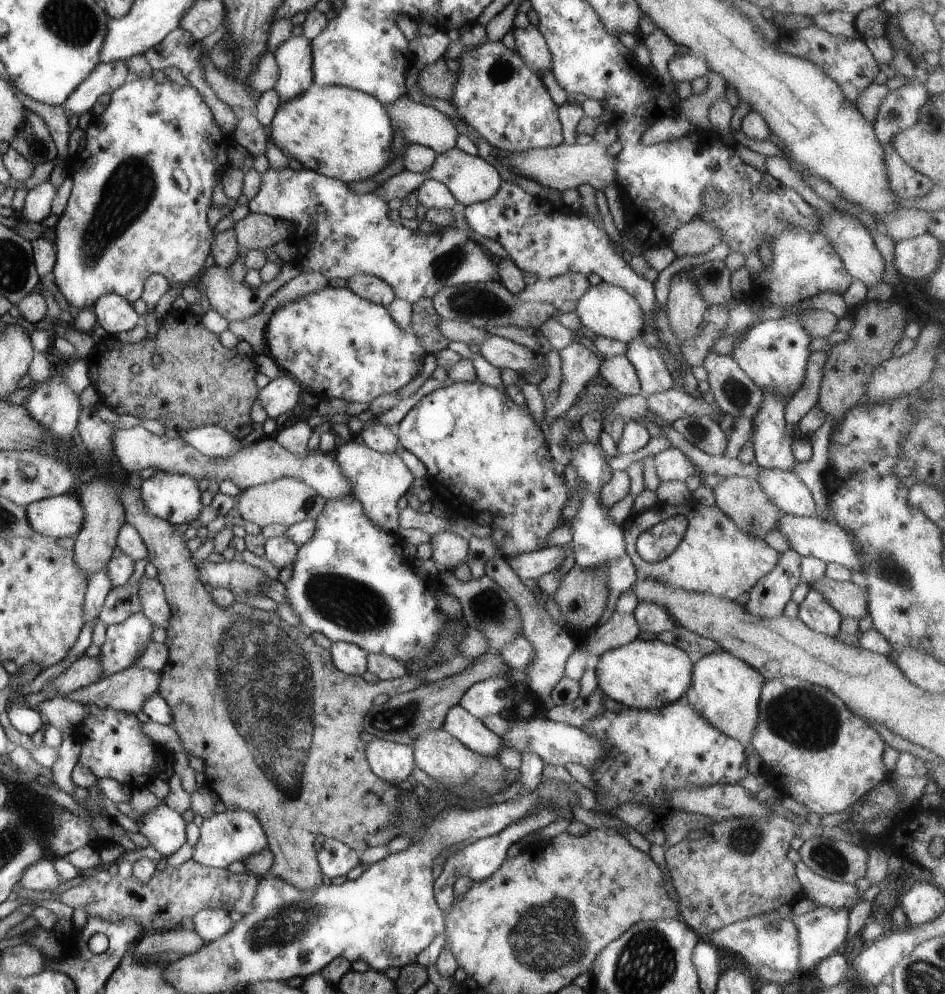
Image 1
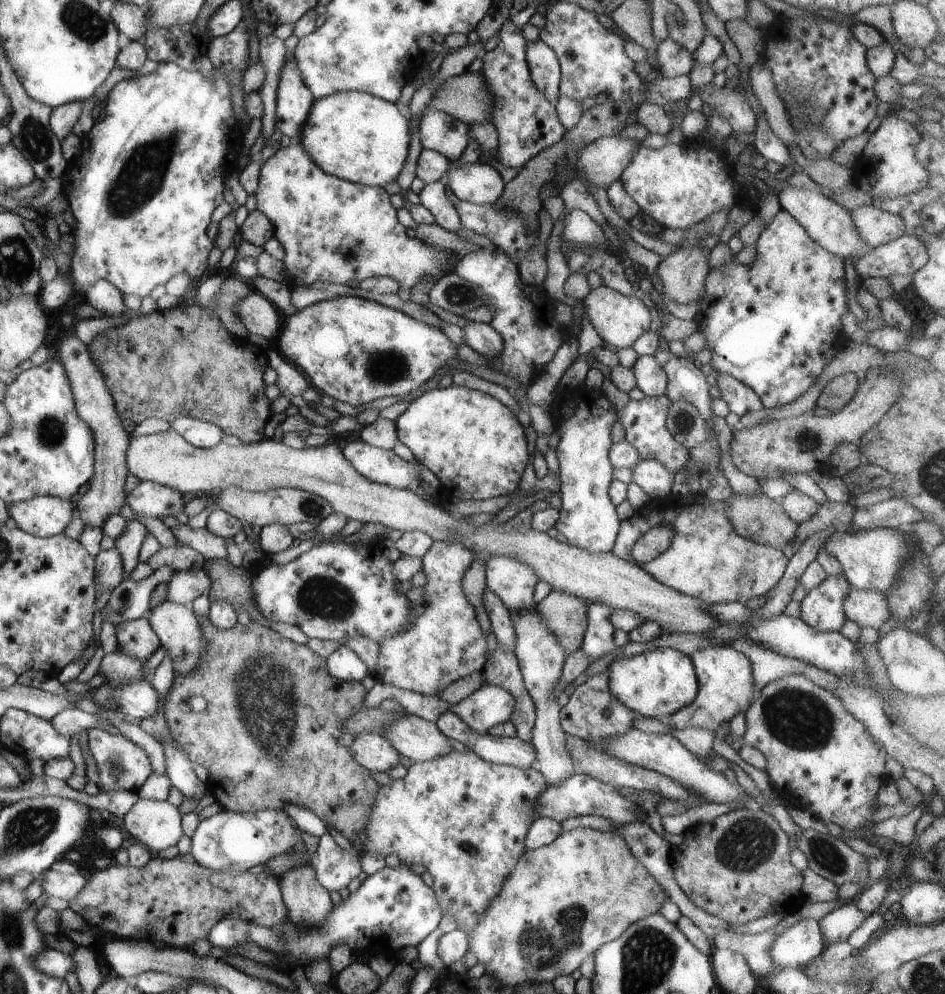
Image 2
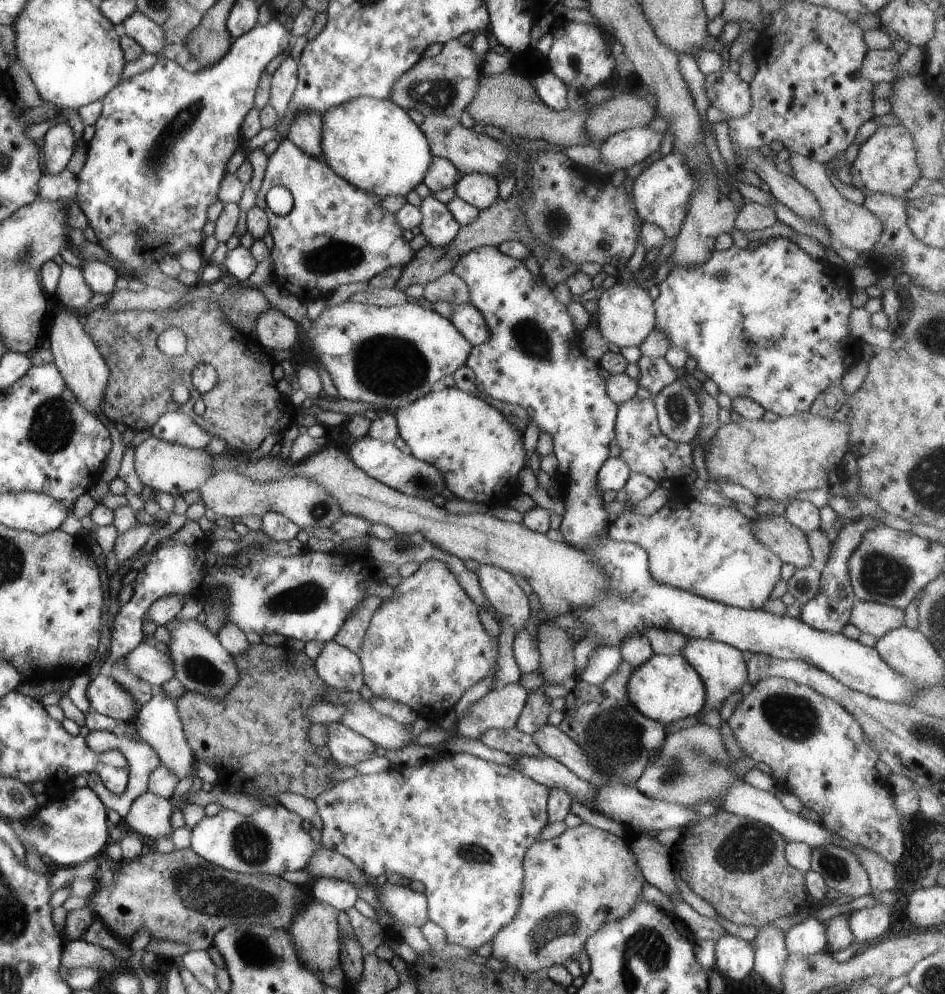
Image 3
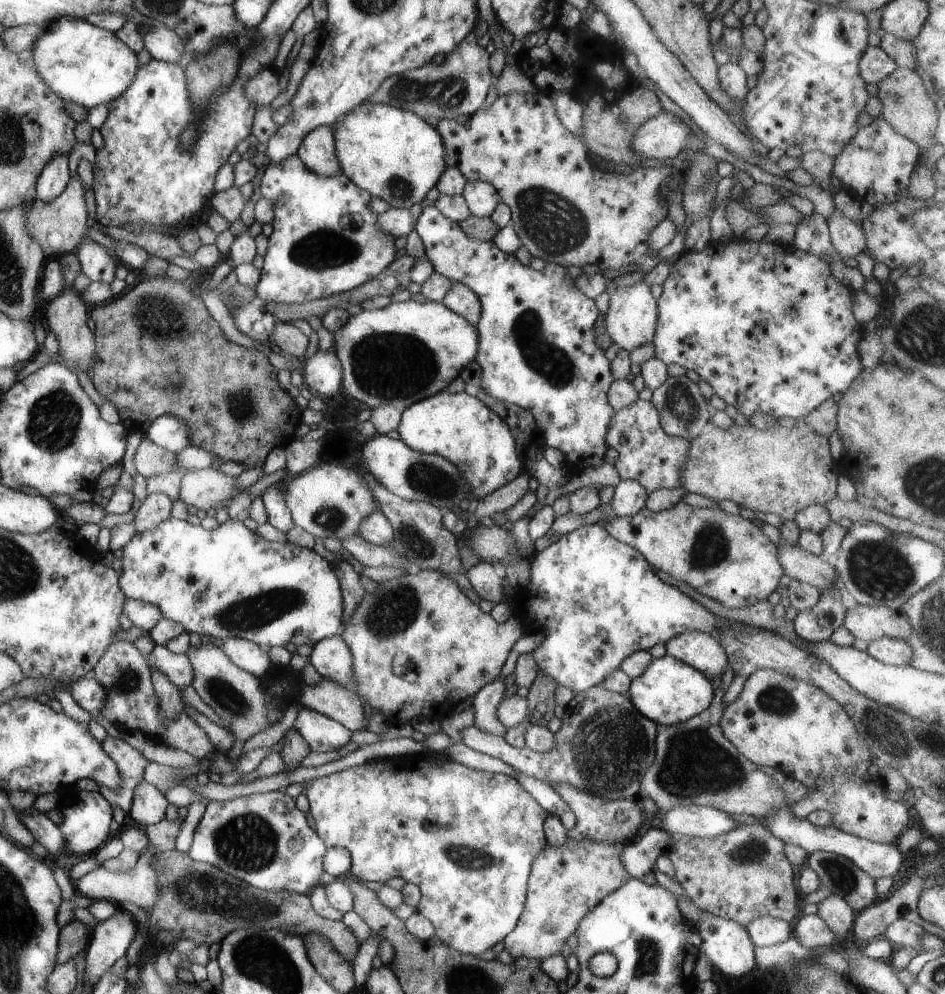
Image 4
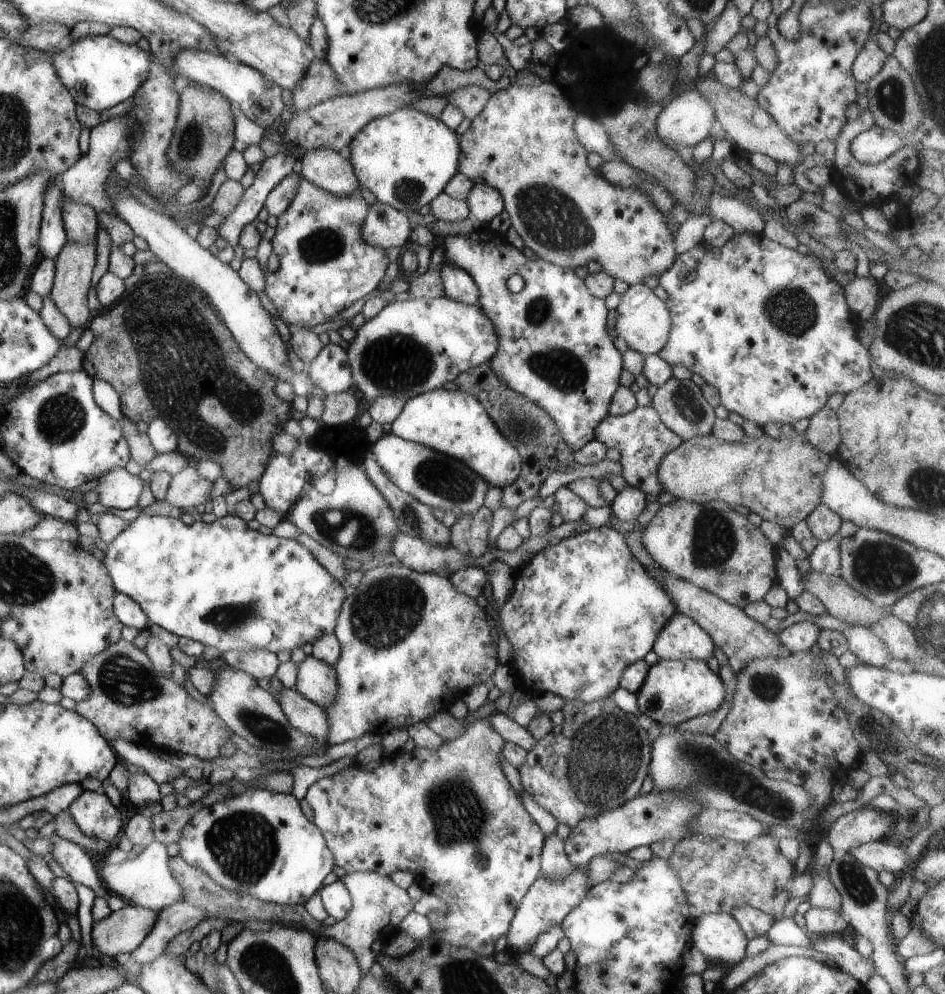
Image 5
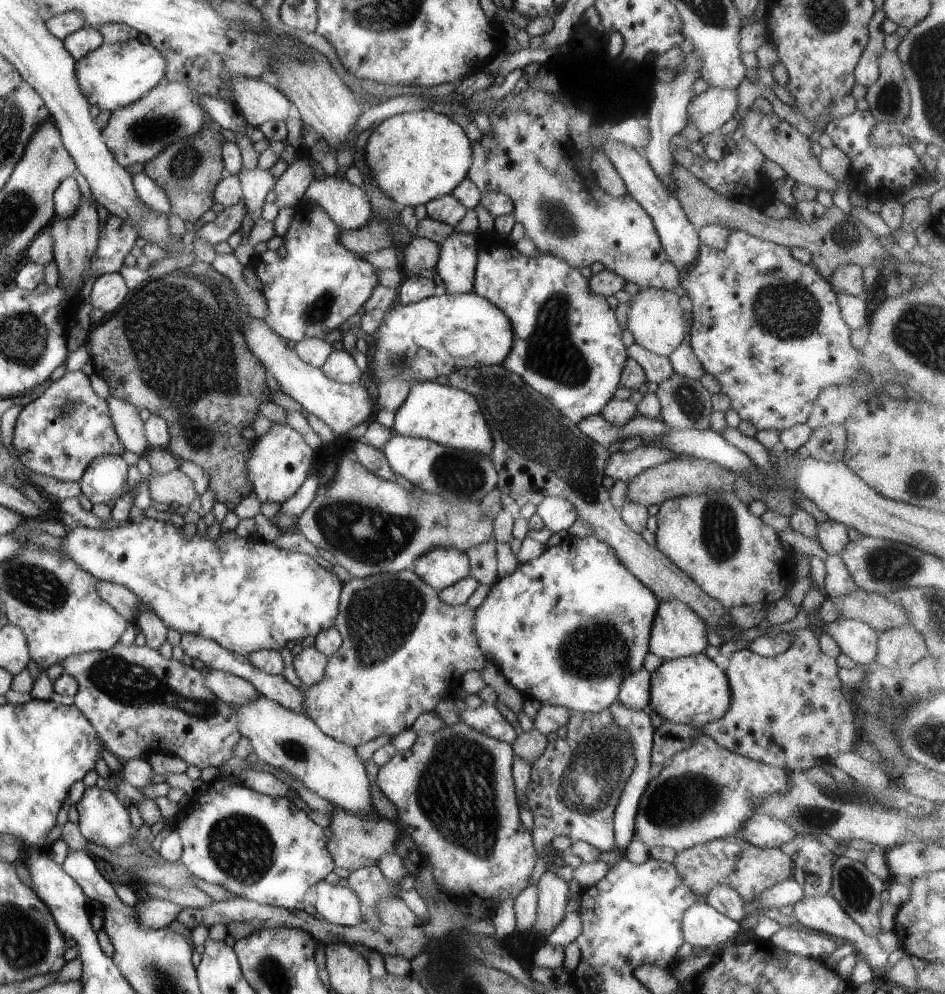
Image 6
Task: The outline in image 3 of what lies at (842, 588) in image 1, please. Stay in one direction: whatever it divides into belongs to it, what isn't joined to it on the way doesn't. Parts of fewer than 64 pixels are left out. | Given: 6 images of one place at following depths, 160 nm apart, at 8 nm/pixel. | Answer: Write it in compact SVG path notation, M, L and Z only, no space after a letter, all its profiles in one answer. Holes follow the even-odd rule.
M857 599L851 610L849 622L857 626L861 633L873 634L880 638L905 624L905 610Z

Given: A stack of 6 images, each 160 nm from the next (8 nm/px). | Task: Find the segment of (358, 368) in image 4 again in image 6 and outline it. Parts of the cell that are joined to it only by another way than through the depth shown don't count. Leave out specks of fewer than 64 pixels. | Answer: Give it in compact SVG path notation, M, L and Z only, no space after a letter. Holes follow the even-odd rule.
M474 292L461 294L446 293L442 294L442 296L430 297L420 300L414 304L397 303L393 308L390 308L390 310L385 313L384 320L382 320L382 324L380 324L378 332L374 332L369 340L374 340L375 344L374 351L372 352L372 360L368 362L369 369L365 375L367 379L382 384L382 382L388 382L388 380L392 380L392 378L406 378L406 382L410 382L410 387L412 387L413 385L419 384L420 382L436 381L438 376L448 377L448 374L450 374L452 370L456 370L456 368L473 368L477 365L501 365L502 362L505 362L506 356L510 354L512 346L514 346L514 328L512 328L512 324L510 324L510 318L507 318L506 314L500 311L500 308L494 306L494 304L486 300L486 298L481 298Z

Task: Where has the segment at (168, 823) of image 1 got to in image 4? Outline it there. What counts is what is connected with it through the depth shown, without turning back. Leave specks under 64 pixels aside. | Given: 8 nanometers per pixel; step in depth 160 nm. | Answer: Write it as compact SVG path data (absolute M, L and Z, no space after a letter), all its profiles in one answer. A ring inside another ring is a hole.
M142 782L136 788L129 814L138 826L145 828L148 825L158 824L166 816L168 805L165 794L162 794L154 785Z

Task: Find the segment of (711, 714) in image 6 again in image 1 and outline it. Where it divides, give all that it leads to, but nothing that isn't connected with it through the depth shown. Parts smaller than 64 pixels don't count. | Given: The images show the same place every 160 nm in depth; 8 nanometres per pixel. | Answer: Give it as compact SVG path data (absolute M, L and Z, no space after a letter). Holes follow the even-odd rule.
M638 638L604 651L592 665L597 674L597 688L604 697L612 698L624 707L652 710L684 699L691 685L693 663L685 650L660 638L646 642Z

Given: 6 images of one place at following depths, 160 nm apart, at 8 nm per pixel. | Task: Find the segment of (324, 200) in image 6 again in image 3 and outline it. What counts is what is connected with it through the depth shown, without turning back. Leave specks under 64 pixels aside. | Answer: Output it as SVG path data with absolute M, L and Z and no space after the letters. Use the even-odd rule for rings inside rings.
M302 111L298 113L287 130L287 139L299 146L304 152L322 158L321 136L322 136L321 114L314 111Z

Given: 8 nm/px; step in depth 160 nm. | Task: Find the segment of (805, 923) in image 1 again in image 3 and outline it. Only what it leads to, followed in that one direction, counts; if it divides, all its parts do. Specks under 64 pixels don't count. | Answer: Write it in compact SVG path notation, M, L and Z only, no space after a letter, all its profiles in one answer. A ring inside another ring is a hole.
M878 905L846 915L853 937L860 943L880 940L891 925L892 907Z

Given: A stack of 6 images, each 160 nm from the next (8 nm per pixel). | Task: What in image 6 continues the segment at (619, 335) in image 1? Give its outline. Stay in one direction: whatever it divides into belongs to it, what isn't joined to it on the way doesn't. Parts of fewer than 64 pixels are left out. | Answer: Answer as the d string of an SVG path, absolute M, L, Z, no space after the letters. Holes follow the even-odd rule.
M654 288L642 289L636 296L632 296L628 303L630 312L626 327L632 332L634 342L653 354L669 358L680 346L688 330L690 335L691 329L688 326L692 326L694 322L692 314L690 319L684 317L684 309L679 301L680 297L675 292Z

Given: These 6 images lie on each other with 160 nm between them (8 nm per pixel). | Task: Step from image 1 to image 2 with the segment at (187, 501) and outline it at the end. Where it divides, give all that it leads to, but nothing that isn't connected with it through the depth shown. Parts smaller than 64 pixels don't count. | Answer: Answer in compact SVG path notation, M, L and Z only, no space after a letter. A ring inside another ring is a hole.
M142 481L128 495L128 506L136 515L150 518L166 518L184 512L183 494L169 486Z

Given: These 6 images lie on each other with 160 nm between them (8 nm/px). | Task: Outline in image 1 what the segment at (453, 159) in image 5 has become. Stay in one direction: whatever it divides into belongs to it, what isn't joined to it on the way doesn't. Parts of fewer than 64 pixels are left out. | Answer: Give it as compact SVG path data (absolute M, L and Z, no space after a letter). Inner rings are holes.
M312 83L300 96L278 105L268 133L271 142L296 166L318 174L341 179L347 185L373 178L390 164L390 146L394 136L393 124L385 106L368 93L336 85L320 86Z

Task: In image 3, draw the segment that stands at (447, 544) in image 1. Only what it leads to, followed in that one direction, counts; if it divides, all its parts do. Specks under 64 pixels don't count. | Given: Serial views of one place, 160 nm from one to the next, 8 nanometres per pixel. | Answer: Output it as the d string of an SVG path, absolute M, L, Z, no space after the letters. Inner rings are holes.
M428 559L412 576L404 577L395 593L378 605L358 656L363 666L363 681L374 696L402 702L418 716L435 724L441 716L454 709L469 688L490 672L496 661L497 644L497 638L489 636L482 624L479 608L464 592L450 567L441 560Z

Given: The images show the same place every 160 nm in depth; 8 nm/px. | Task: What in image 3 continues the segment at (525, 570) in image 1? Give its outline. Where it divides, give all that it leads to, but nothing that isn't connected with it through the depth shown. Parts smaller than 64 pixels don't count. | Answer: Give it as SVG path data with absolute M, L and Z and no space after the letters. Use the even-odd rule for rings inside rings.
M480 565L476 574L487 601L494 608L495 612L500 614L499 624L501 626L501 633L497 638L497 648L499 649L497 659L498 670L496 671L492 688L499 689L510 683L518 683L520 676L522 676L521 670L517 667L513 657L513 640L521 630L527 628L532 610L529 603L529 596L526 596L524 589L517 581L518 578L511 572L492 565Z

